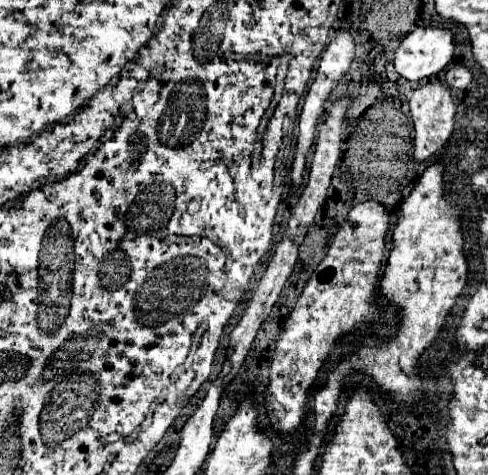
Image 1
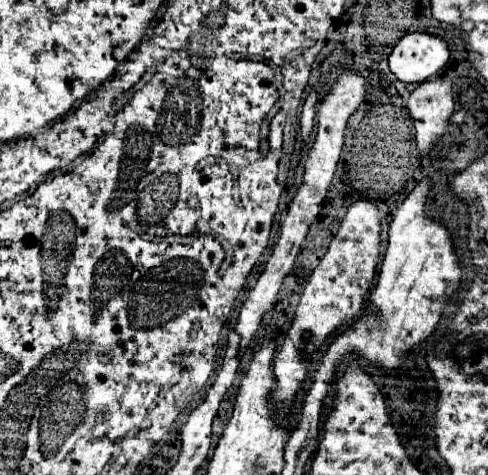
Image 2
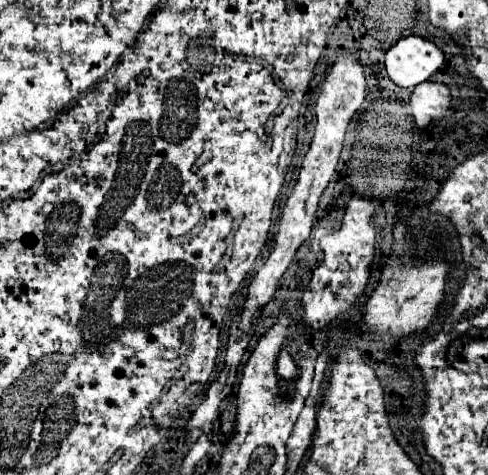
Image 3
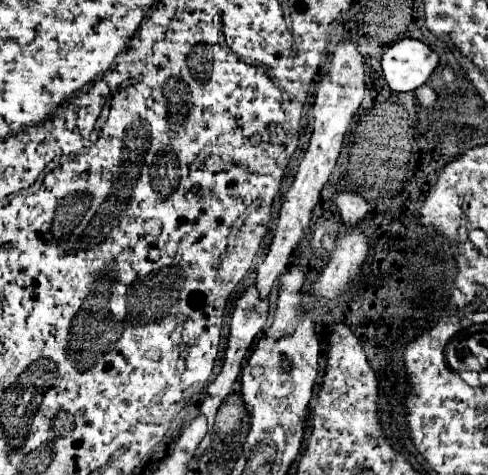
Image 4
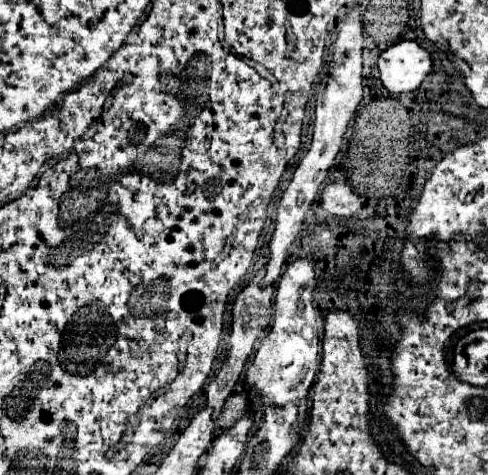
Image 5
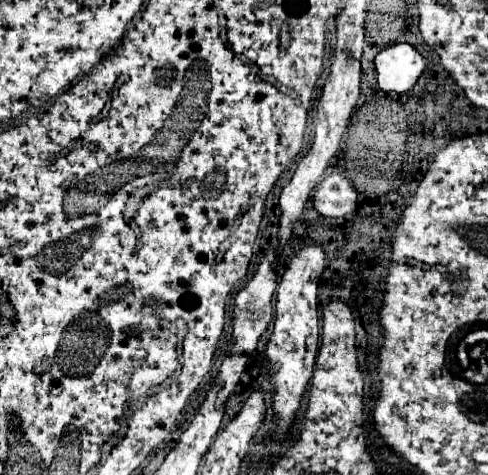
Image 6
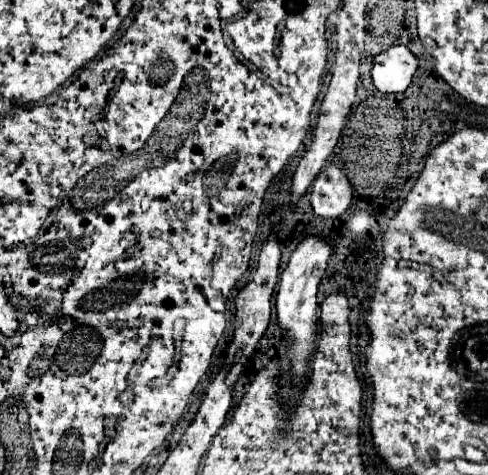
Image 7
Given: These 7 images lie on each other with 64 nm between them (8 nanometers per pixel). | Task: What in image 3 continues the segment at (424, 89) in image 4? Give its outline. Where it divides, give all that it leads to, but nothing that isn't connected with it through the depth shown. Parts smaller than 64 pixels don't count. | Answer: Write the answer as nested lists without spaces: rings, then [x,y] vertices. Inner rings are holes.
[[[434,82],[418,84],[410,96],[408,107],[416,126],[428,128],[434,116],[442,116],[450,108],[450,88]]]

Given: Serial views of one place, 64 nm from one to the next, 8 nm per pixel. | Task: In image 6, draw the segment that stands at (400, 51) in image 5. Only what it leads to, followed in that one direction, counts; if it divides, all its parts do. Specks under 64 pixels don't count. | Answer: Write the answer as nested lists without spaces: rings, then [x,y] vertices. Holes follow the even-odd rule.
[[[392,44],[376,58],[376,80],[384,92],[408,92],[426,68],[426,60],[410,44]]]

